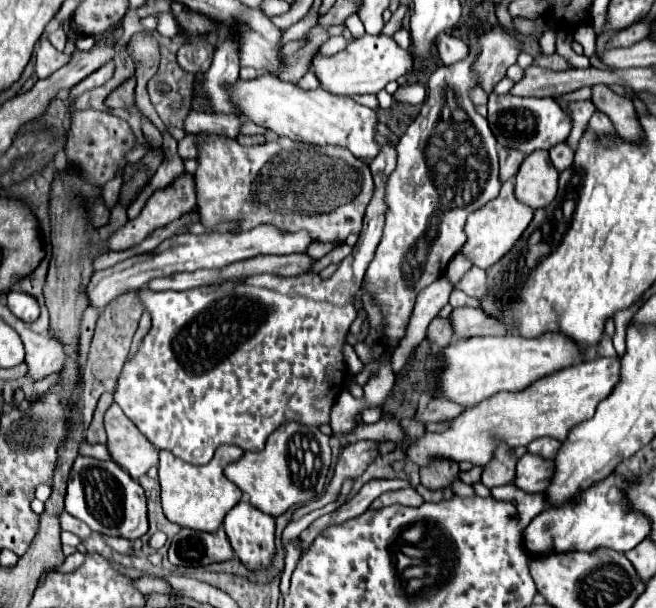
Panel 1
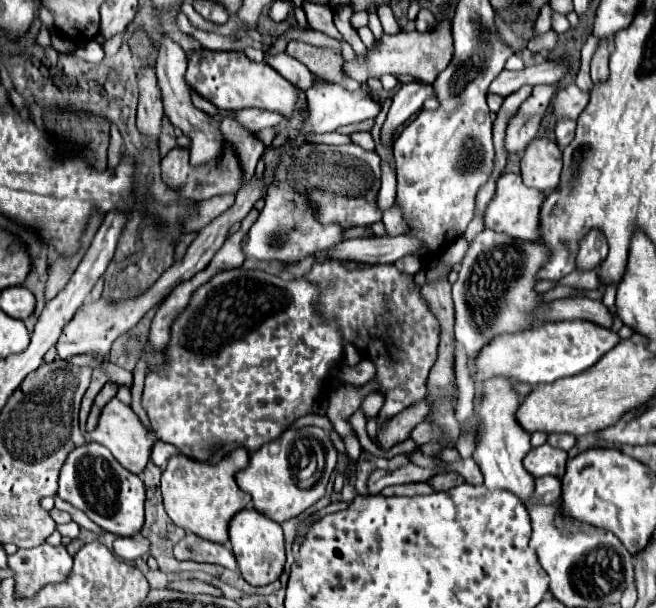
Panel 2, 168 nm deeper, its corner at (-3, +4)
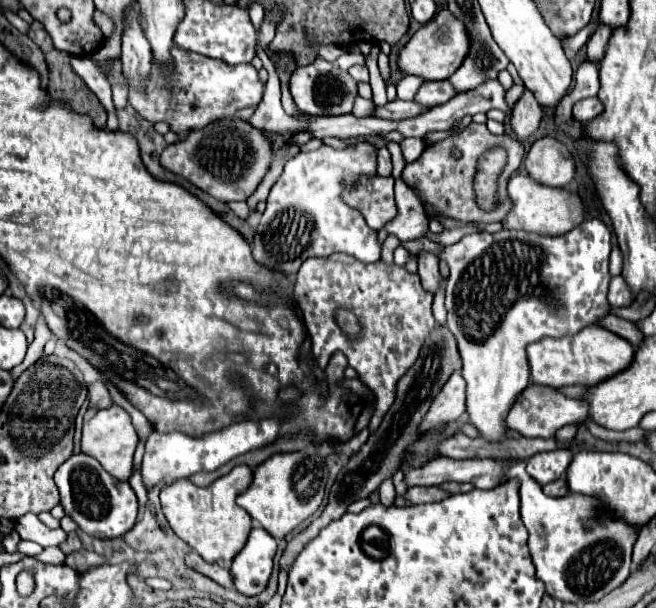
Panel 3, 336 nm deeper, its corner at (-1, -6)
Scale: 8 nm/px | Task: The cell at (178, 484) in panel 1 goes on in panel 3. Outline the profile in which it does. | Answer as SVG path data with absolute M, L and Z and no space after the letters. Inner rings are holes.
M246 465L234 467L228 475L212 481L208 487L196 487L188 479L178 479L160 491L164 515L174 533L184 539L204 561L232 561L246 545L252 529L252 517L236 505L236 497L252 483L252 471Z

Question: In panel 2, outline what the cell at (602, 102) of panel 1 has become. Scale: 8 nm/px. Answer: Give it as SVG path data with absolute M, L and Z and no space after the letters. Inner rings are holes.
M606 41L600 45L600 49L594 53L592 57L592 71L590 71L590 77L594 83L606 83L608 79L608 55L610 51L606 49Z

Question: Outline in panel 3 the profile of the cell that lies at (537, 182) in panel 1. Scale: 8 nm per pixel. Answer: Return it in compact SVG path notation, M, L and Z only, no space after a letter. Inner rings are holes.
M554 137L534 141L524 163L530 177L548 187L568 187L576 173L574 155L568 145Z

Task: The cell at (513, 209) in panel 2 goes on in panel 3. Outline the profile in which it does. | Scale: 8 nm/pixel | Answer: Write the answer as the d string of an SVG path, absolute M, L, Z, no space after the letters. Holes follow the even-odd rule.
M516 173L508 183L508 193L510 193L510 199L514 201L514 209L502 221L506 229L534 231L542 235L564 235L566 231L574 229L578 223L584 221L584 213L586 213L584 199L570 189L546 187L546 185L534 183L534 179L526 173Z

